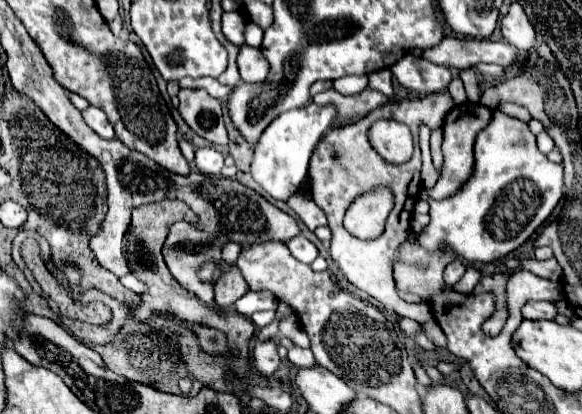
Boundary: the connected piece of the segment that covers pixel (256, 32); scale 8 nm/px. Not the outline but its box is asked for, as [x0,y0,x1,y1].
[246,22,262,48]

